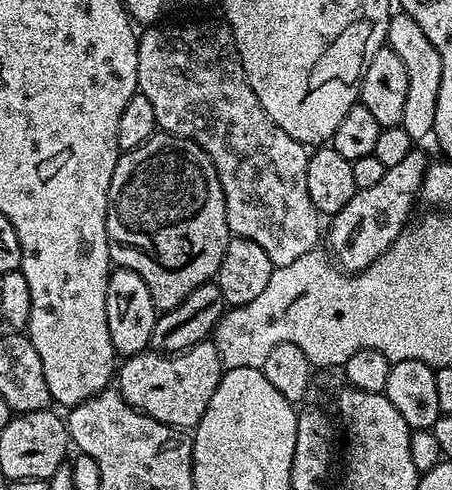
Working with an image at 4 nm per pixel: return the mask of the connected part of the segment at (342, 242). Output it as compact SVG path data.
M421 150L409 152L399 164L386 169L384 178L380 178L380 182L376 182L376 186L358 189L348 202L348 206L344 206L344 210L340 210L329 221L330 248L328 247L328 252L341 271L347 274L362 272L368 266L372 266L372 262L376 262L376 258L385 254L396 242L396 238L402 235L407 227L406 219L409 218L414 203L416 205L419 203L427 163L428 157Z

